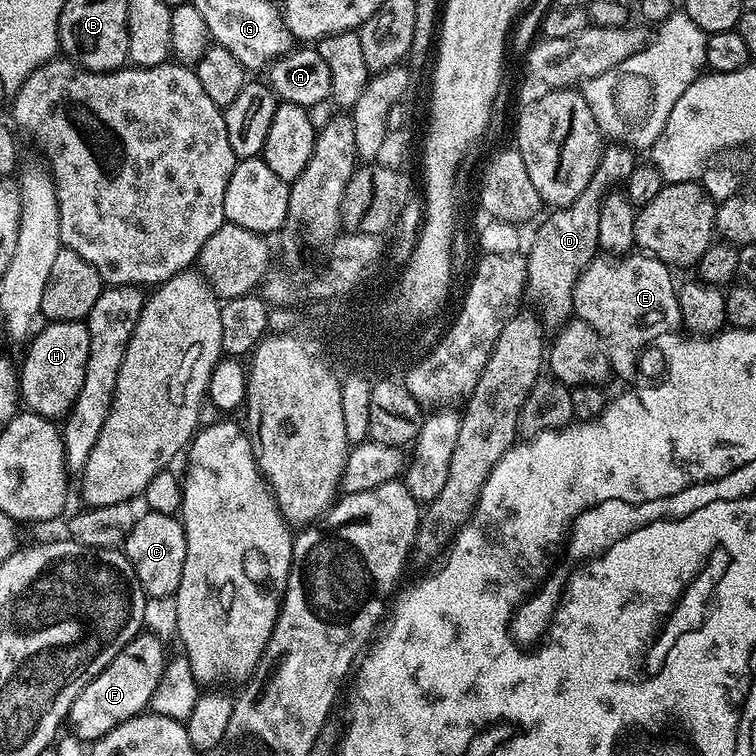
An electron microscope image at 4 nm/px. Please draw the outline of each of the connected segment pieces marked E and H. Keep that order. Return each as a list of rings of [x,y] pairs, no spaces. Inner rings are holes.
[[[598,254],[580,273],[572,295],[572,311],[575,319],[594,326],[594,330],[606,341],[608,367],[622,379],[628,380],[636,372],[640,351],[651,340],[681,327],[676,290],[677,281],[672,281],[673,269],[655,256],[647,254]]]
[[[53,320],[43,326],[40,333],[37,331],[31,337],[24,365],[18,368],[20,394],[27,411],[49,418],[63,418],[78,398],[78,390],[82,390],[86,358],[90,354],[90,334],[87,323],[79,320]]]

